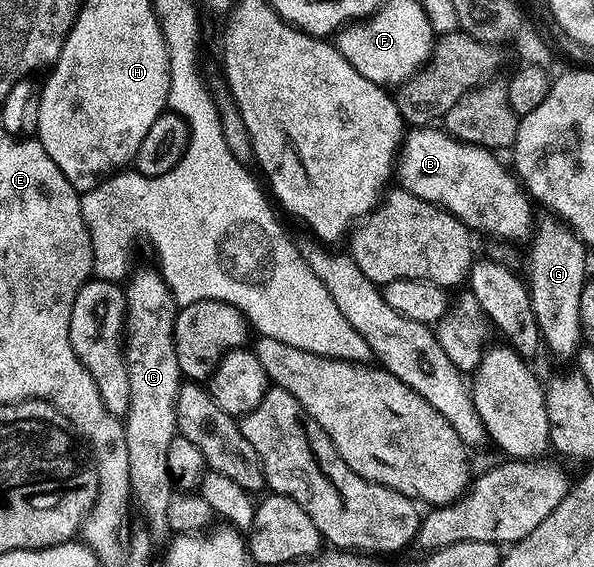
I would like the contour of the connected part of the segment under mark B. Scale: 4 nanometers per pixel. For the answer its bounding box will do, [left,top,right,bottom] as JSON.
[397,127,533,241]

